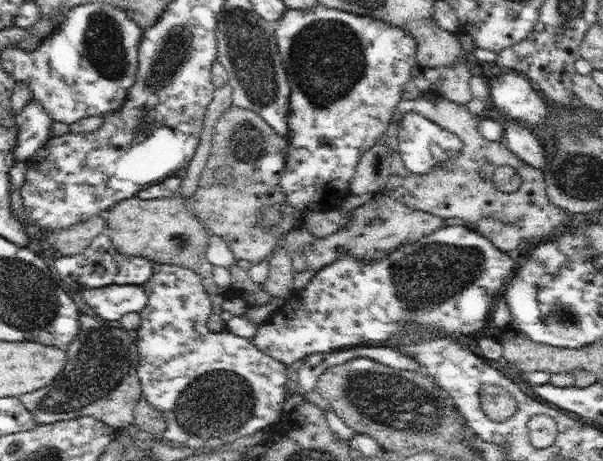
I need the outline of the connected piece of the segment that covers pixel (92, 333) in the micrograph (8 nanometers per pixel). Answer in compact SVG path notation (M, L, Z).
M82 314L79 316L80 332L77 334L75 347L67 350L67 361L63 371L48 387L42 387L32 392L21 394L22 404L37 418L39 424L91 416L106 423L106 426L116 430L126 430L133 427L133 410L136 401L141 397L141 384L137 375L139 352L134 338L126 333L124 327L112 326L112 321Z

